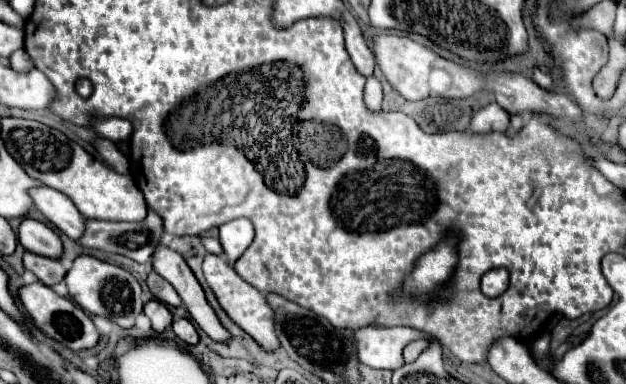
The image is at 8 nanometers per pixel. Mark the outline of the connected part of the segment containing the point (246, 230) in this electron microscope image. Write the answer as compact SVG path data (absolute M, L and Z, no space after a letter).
M235 219L219 227L219 241L229 263L235 263L253 241L253 225L249 219Z

